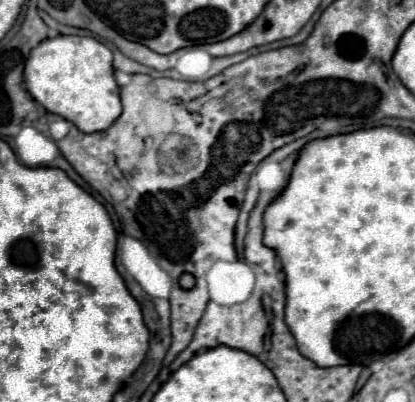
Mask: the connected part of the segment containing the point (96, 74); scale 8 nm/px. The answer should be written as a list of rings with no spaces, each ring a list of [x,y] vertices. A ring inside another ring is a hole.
[[[55,36],[31,50],[25,64],[25,84],[29,94],[49,112],[73,122],[81,132],[101,132],[121,116],[119,86],[111,62],[111,50],[91,36]]]

